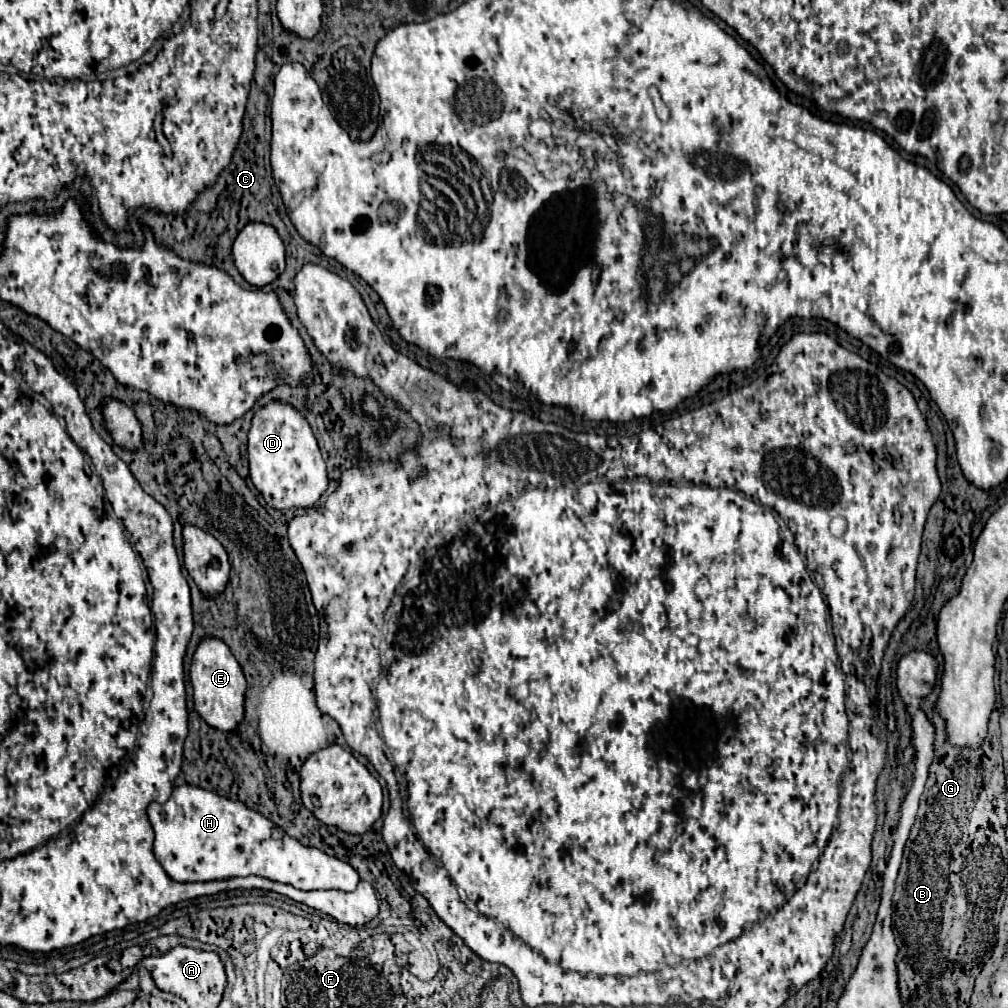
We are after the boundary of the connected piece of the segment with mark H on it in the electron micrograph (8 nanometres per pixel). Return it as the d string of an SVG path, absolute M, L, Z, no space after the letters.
M177 786L173 788L171 798L167 804L157 804L151 802L147 808L149 822L155 830L155 858L163 866L163 870L177 882L209 882L209 880L219 880L219 878L233 878L233 876L249 876L257 874L275 882L287 882L299 890L345 890L351 892L359 884L359 874L355 868L351 868L347 862L329 856L313 846L303 846L297 838L285 836L285 840L273 840L271 838L271 828L273 822L265 818L263 814L255 812L253 808L245 806L239 800L229 800L223 798L215 792L203 790L199 786Z

